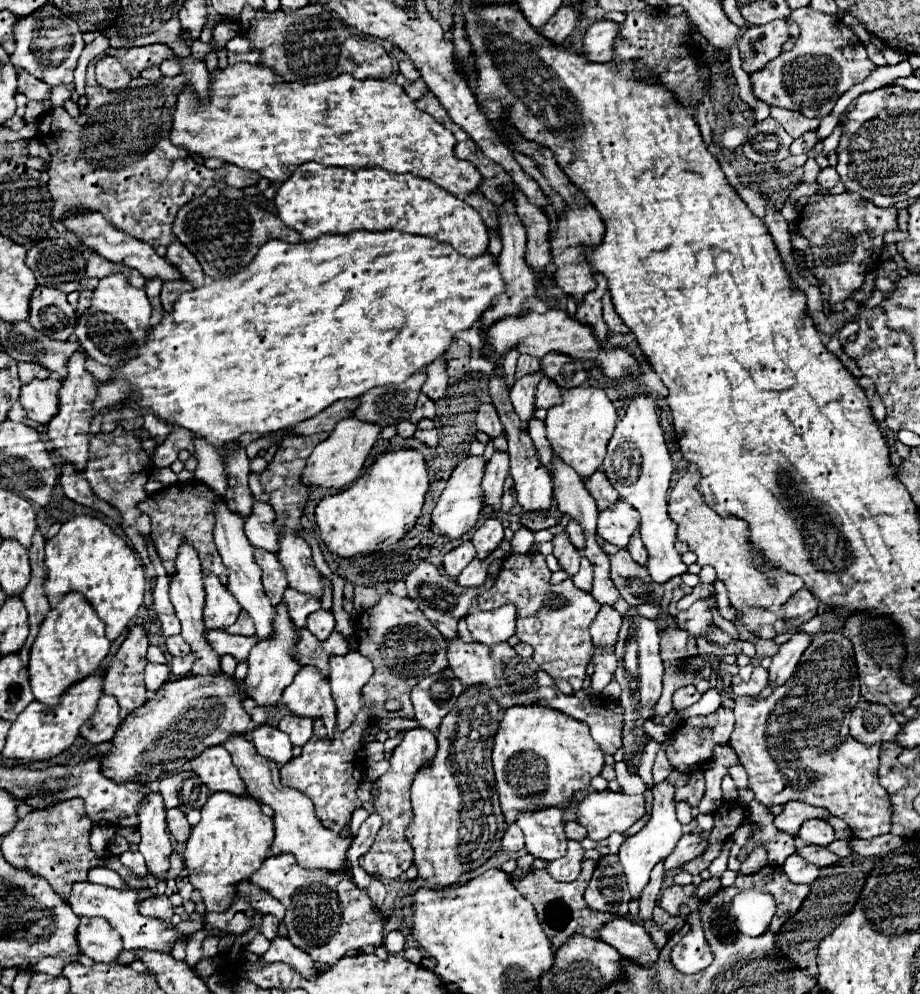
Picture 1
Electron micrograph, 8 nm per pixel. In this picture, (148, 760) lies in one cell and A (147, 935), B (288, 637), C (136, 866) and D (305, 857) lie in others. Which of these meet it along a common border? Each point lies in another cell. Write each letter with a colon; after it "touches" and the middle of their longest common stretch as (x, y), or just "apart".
A: apart
B: touches (246, 688)
C: apart
D: touches (230, 735)

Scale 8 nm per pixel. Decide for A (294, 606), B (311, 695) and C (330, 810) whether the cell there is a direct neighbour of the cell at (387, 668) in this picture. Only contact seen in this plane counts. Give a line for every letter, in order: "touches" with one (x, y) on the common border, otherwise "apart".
A: apart
B: apart
C: touches (371, 710)

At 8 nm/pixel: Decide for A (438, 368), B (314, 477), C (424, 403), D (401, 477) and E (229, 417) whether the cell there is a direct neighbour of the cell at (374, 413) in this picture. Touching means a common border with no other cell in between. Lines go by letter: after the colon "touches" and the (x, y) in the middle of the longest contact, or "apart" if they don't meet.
A: touches (425, 381)
B: touches (367, 421)
C: touches (414, 405)
D: apart
E: touches (392, 383)

